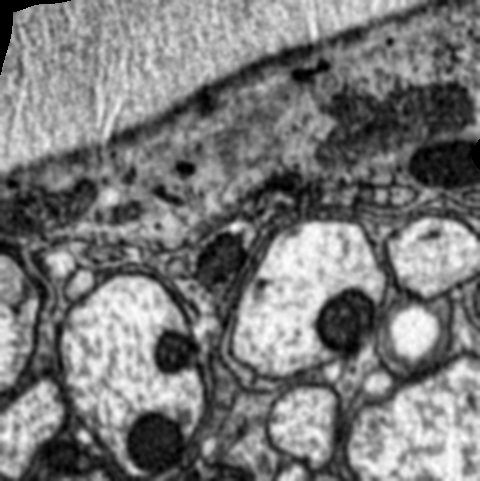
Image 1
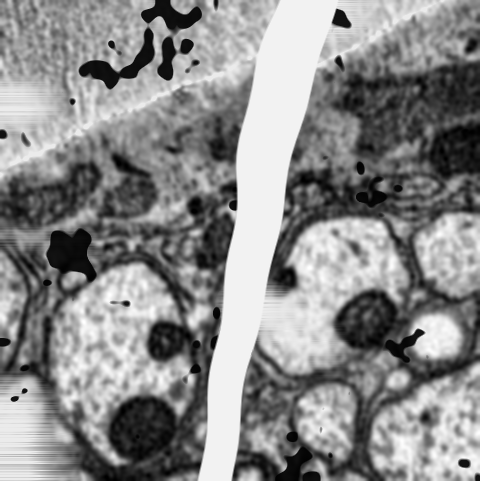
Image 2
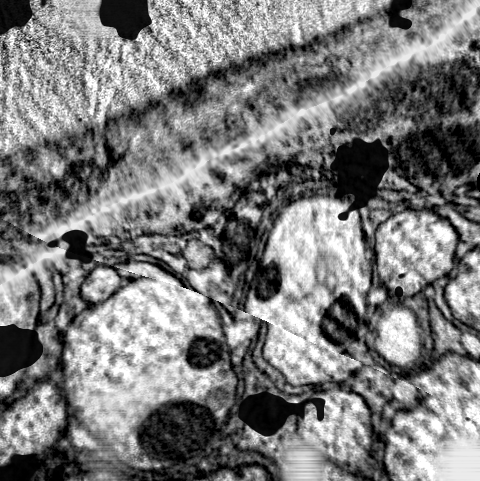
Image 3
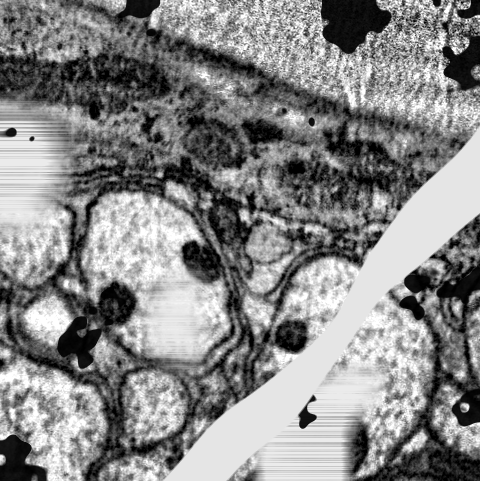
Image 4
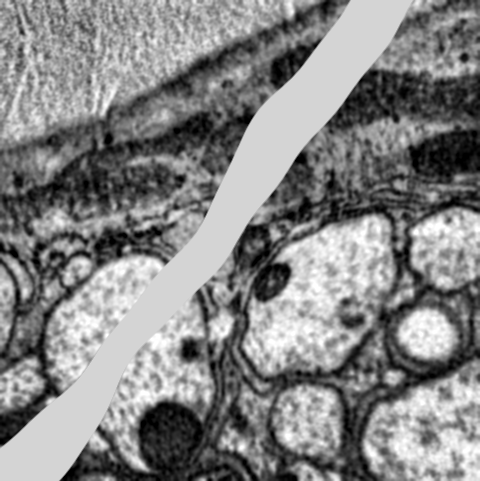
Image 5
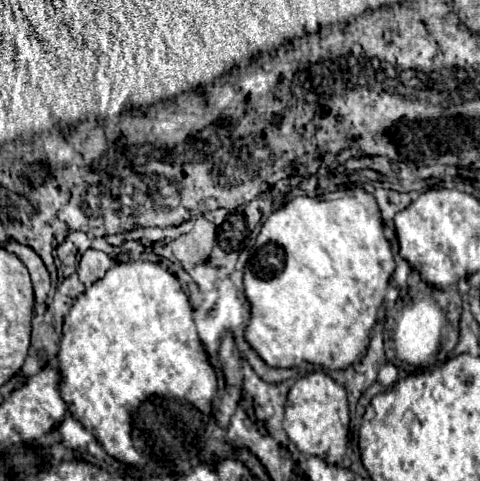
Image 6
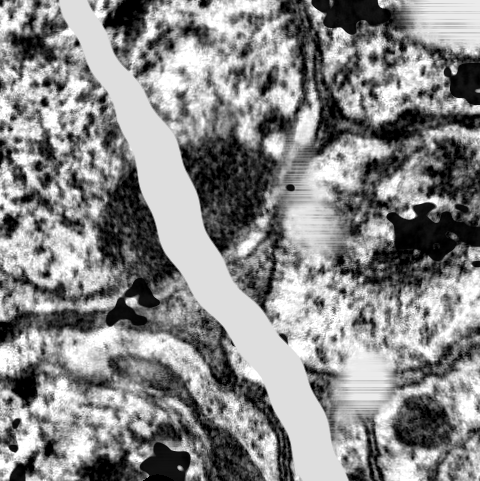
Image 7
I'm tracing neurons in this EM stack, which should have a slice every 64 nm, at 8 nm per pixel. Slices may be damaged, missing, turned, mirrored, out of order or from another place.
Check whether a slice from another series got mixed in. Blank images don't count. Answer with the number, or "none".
7

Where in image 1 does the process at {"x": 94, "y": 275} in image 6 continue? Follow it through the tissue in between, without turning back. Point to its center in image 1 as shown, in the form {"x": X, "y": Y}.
{"x": 85, "y": 279}

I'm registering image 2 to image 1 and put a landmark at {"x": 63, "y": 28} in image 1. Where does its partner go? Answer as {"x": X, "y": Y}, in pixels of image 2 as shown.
{"x": 31, "y": 20}

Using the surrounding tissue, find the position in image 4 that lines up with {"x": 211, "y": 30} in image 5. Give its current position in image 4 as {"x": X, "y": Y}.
{"x": 236, "y": 33}

